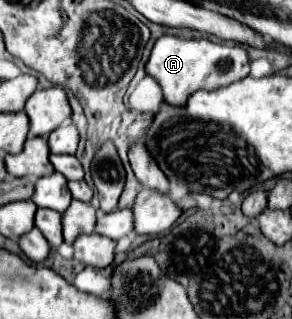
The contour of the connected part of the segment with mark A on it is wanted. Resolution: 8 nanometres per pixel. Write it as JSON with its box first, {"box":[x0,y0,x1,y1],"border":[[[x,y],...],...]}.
{"box":[146,36,250,106],"border":[[[160,36],[154,42],[150,60],[146,62],[146,72],[158,80],[164,90],[164,100],[172,106],[184,106],[184,100],[200,90],[214,90],[240,80],[250,74],[250,58],[242,46],[212,42],[208,38],[184,40],[178,36]]]}

